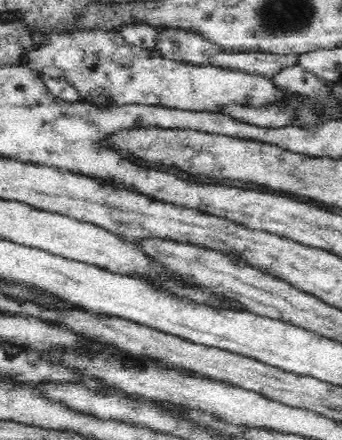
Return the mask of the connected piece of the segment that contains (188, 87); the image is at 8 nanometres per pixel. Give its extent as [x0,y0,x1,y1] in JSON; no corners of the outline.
[20,31,290,112]

